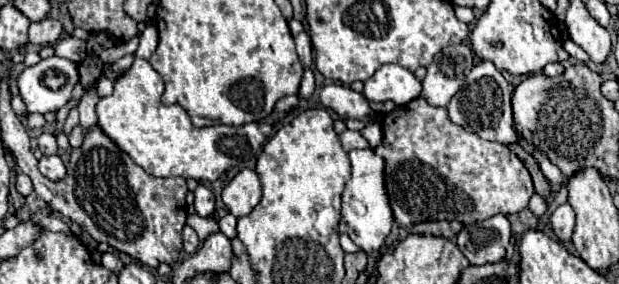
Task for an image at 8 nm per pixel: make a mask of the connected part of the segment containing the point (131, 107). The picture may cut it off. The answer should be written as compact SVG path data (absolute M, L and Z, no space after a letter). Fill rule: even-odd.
M135 59L131 69L121 73L113 83L113 93L109 97L101 97L97 111L97 127L121 149L125 151L137 165L141 165L147 173L155 177L185 177L197 181L215 181L221 173L235 165L243 165L249 157L253 157L265 139L271 135L271 125L267 123L247 123L241 127L231 125L211 125L195 129L191 119L183 107L163 105L159 99L163 95L163 81L159 73L149 65L147 59Z

